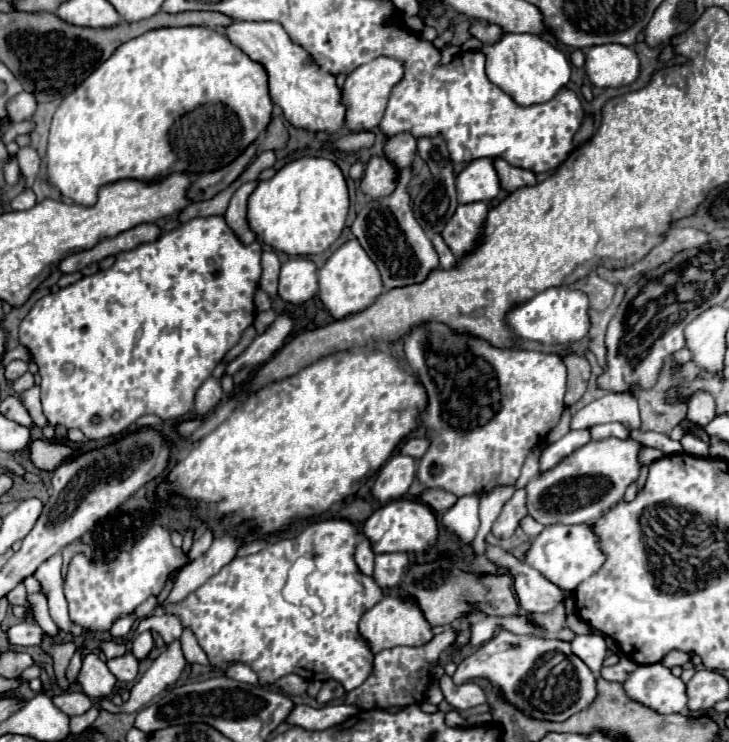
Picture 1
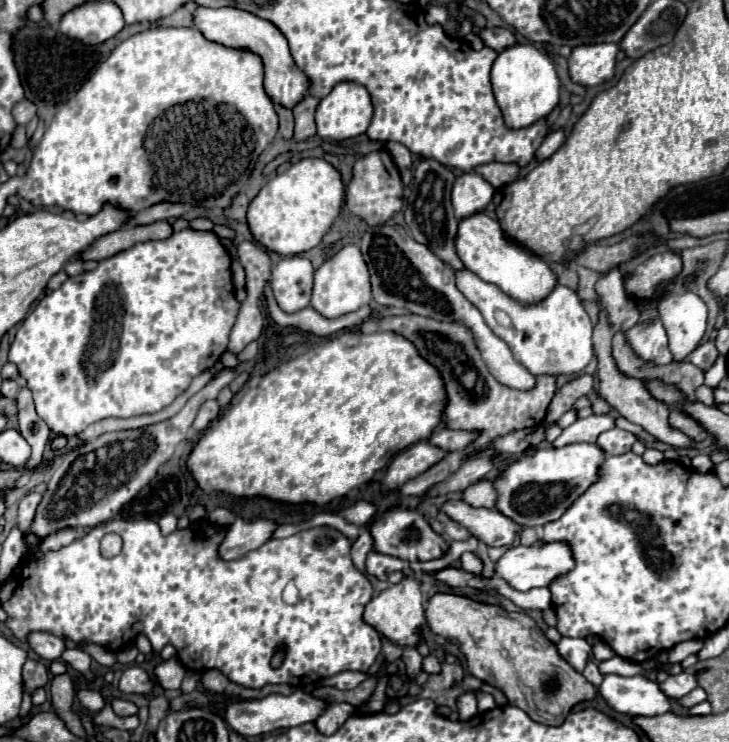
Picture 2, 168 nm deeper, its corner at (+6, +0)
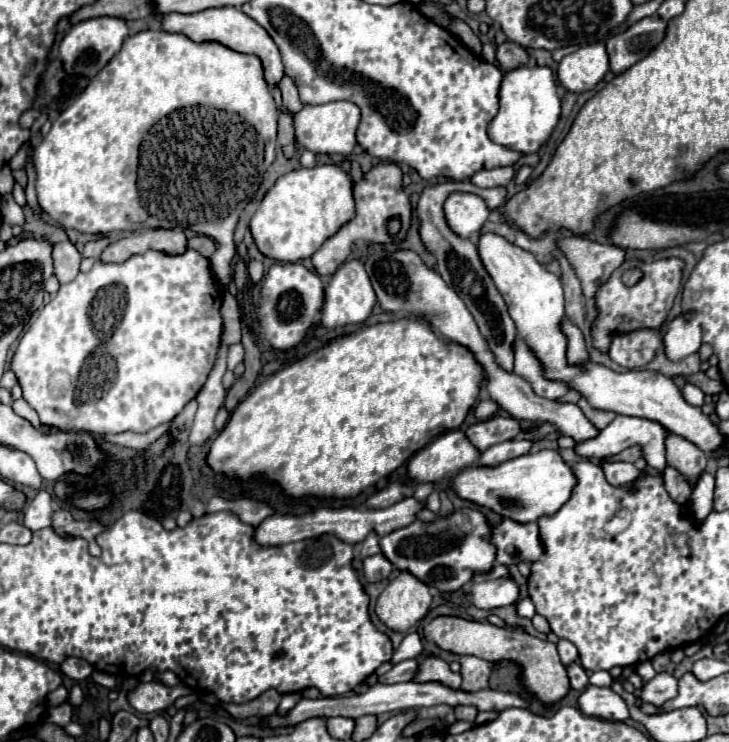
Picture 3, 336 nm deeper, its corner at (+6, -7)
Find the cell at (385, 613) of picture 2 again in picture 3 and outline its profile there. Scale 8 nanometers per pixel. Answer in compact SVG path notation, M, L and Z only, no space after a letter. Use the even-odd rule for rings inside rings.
M404 571L388 583L376 601L374 611L388 629L404 633L428 613L430 605L432 595L428 585Z

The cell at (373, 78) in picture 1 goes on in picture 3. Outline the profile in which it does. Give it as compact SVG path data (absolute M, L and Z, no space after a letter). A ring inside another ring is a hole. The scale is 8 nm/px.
M332 101L324 105L304 105L302 111L294 115L294 129L296 129L296 139L304 149L314 151L314 153L338 153L338 155L348 155L352 153L356 145L356 129L360 125L360 107L352 101Z

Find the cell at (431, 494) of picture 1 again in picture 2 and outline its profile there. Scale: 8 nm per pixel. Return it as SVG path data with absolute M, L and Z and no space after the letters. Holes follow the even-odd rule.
M450 500L440 510L470 530L470 534L486 546L510 546L522 532L522 526L500 514L496 508L474 508L462 500Z

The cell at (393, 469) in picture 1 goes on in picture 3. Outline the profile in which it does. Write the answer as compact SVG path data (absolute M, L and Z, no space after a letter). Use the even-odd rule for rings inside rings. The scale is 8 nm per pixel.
M448 431L410 457L408 477L414 483L438 481L474 463L478 455L480 451L476 451L462 431Z

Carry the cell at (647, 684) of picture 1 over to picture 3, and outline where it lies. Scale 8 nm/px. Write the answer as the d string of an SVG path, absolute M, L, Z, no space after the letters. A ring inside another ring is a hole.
M590 685L578 699L584 715L594 715L606 721L626 721L630 717L626 701L610 687Z

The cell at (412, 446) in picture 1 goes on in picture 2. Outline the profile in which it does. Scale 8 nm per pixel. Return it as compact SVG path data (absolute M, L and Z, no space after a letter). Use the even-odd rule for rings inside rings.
M442 428L430 436L430 444L436 444L444 450L464 450L468 444L472 444L480 434L470 430L448 430Z

